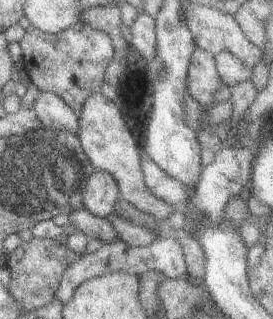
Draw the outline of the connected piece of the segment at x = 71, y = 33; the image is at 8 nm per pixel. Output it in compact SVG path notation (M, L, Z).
M82 21L57 33L43 33L30 27L20 45L23 50L20 66L30 75L31 82L40 91L57 94L77 116L92 95L101 93L107 66L114 56L109 36Z

